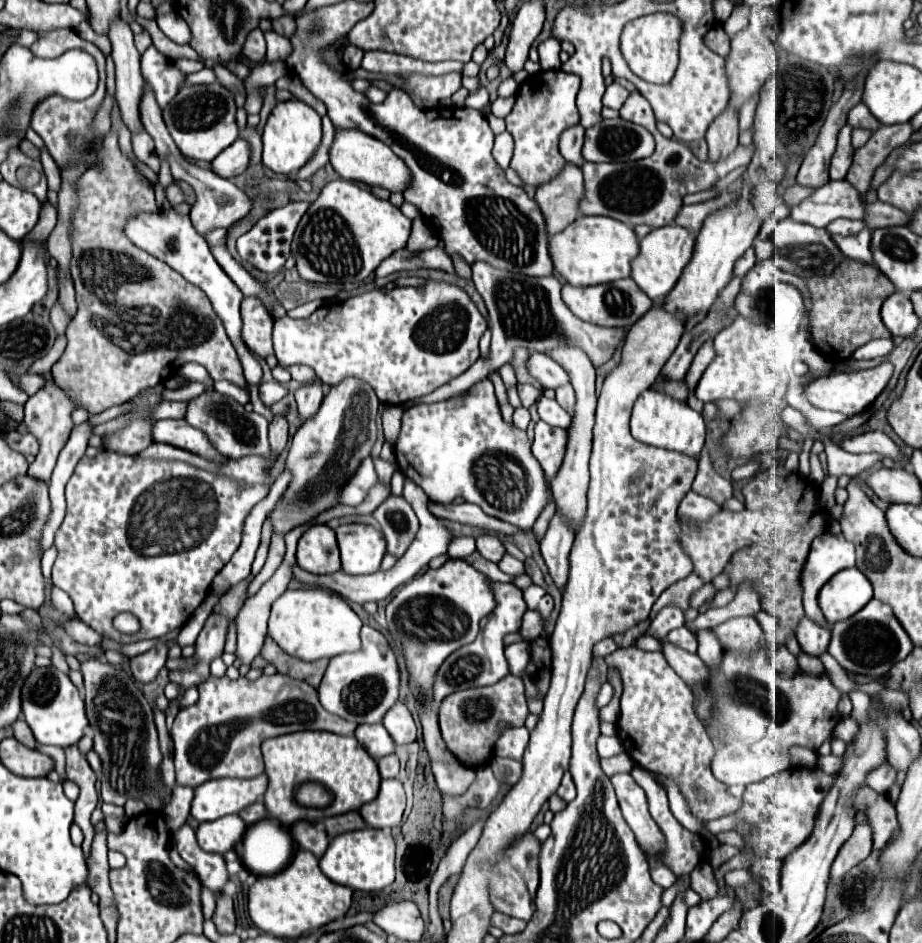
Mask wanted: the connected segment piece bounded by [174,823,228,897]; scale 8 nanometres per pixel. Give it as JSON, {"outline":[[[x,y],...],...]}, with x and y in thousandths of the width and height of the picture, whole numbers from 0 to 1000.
{"outline":[[[204,873],[197,875],[193,883],[189,883],[189,892],[195,909],[215,926],[219,938],[226,941],[234,951],[236,947],[243,947],[243,938],[247,934],[243,909],[236,905],[226,905],[217,900],[210,888],[210,879]]]}

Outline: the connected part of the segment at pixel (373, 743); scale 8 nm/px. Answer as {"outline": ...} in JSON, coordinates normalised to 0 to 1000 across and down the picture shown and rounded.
{"outline":[[[388,769],[384,779],[386,779],[388,788],[399,796],[399,801],[408,807],[416,801],[427,799],[427,794],[430,794],[430,790],[421,782],[421,775],[416,773],[416,769]]]}

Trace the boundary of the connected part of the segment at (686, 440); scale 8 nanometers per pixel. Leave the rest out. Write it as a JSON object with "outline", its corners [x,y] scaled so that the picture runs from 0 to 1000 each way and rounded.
{"outline":[[[701,413],[690,423],[685,444],[683,444],[683,457],[692,468],[696,468],[701,472],[738,478],[748,485],[759,483],[759,476],[766,466],[766,451],[757,436],[746,432],[744,425],[735,425],[735,423],[727,421],[725,417],[709,415],[709,413]]]}

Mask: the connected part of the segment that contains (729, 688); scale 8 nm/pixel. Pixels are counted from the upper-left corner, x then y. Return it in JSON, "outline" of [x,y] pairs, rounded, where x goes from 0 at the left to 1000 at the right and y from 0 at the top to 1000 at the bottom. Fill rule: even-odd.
{"outline":[[[824,648],[819,652],[824,661],[829,676],[826,684],[822,684],[822,692],[813,692],[809,697],[807,692],[783,692],[779,709],[768,707],[770,718],[766,720],[764,729],[753,731],[755,739],[755,758],[764,767],[766,775],[773,787],[775,799],[772,805],[772,820],[777,826],[787,830],[791,837],[794,832],[816,832],[818,828],[829,828],[831,824],[837,824],[839,820],[846,820],[848,815],[857,813],[857,803],[855,794],[859,790],[870,790],[879,794],[887,794],[905,775],[905,758],[907,758],[907,748],[913,739],[913,733],[909,733],[900,716],[894,712],[889,716],[881,716],[870,712],[866,706],[863,697],[859,695],[851,684],[844,681],[845,659],[843,654]],[[779,752],[781,769],[770,767],[770,756]]]}

